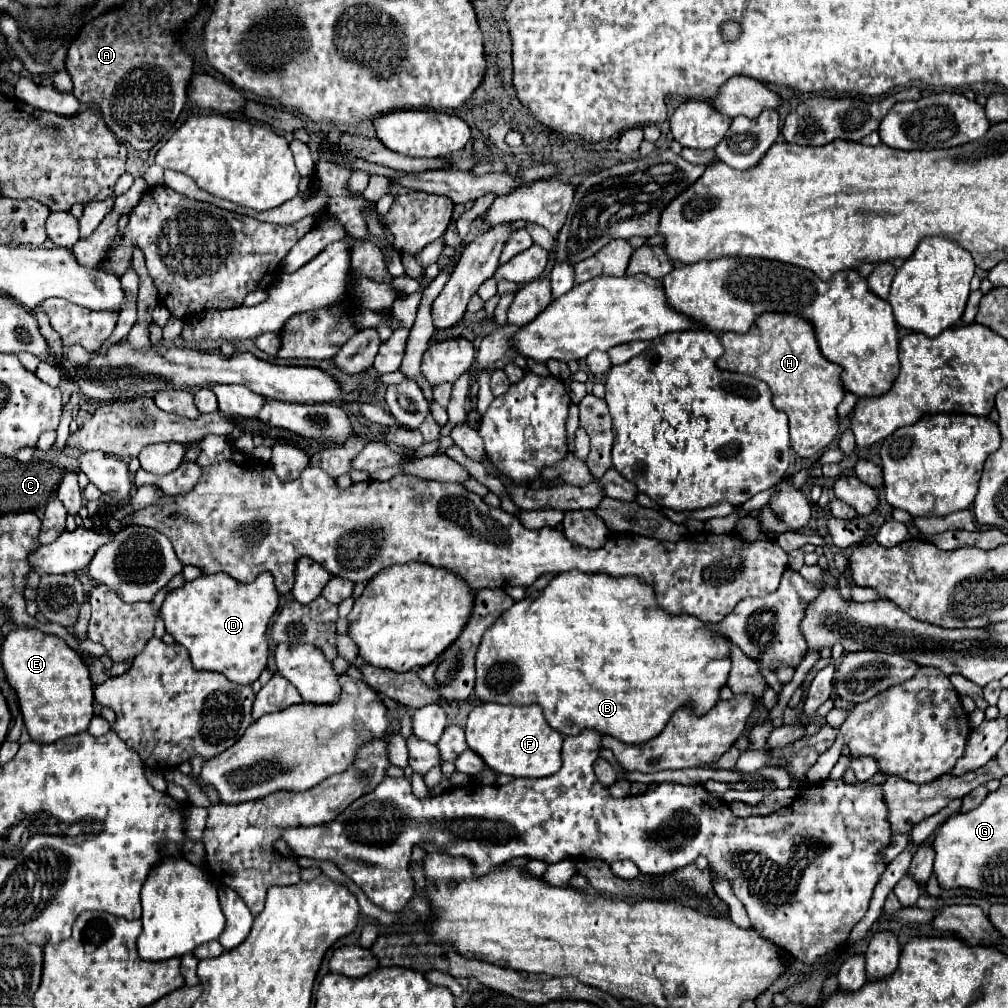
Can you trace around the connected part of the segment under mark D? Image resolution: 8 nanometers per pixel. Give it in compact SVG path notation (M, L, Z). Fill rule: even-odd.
M226 573L202 575L180 589L168 593L160 607L160 617L176 643L184 645L198 671L224 673L240 685L254 683L266 667L266 629L280 603L270 573L262 573L252 583L238 583Z

